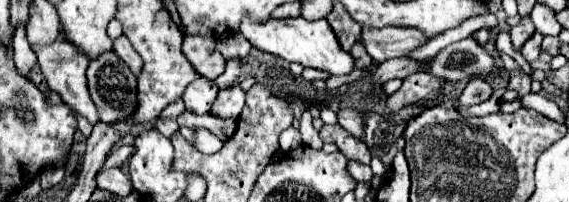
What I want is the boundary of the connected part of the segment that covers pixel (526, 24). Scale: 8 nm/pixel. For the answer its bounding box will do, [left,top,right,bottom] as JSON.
[509,17,535,49]

